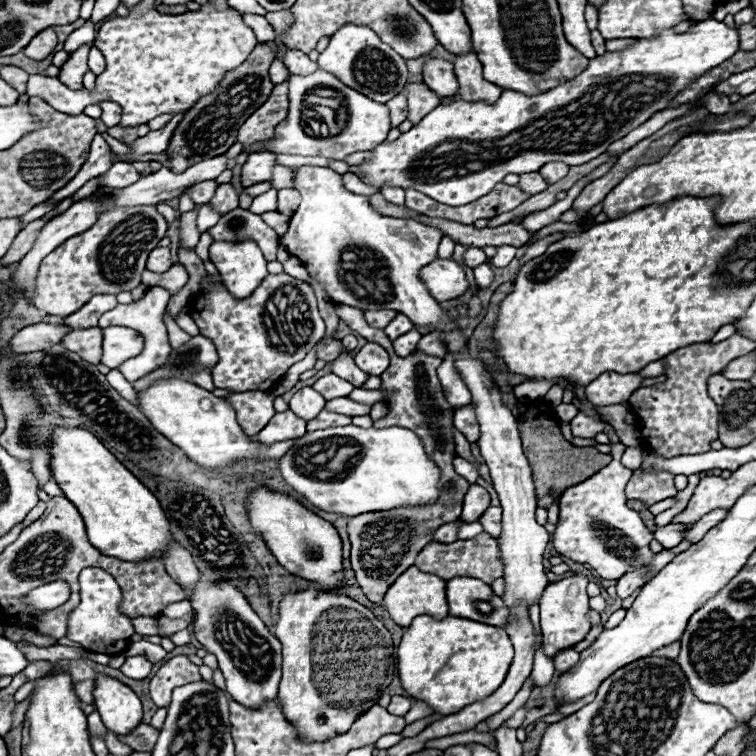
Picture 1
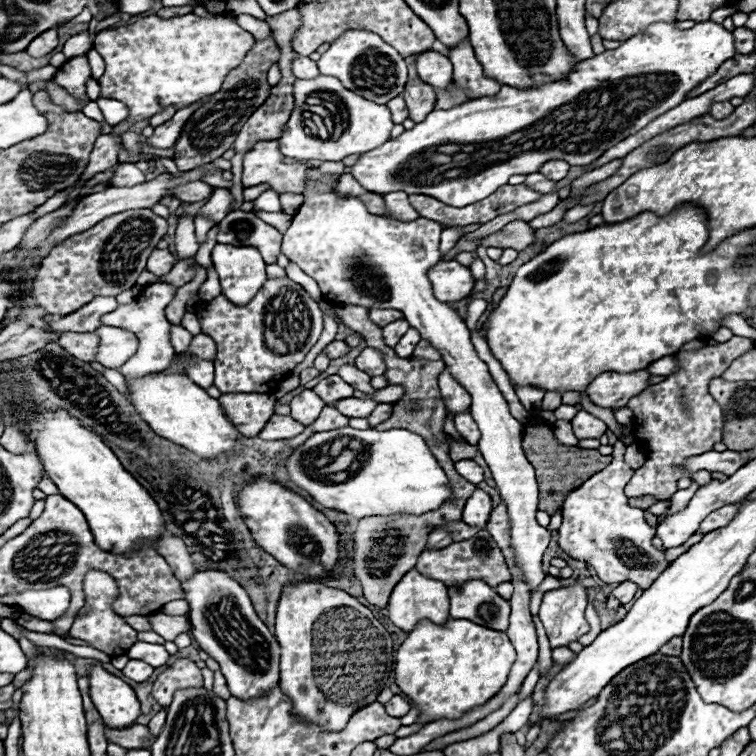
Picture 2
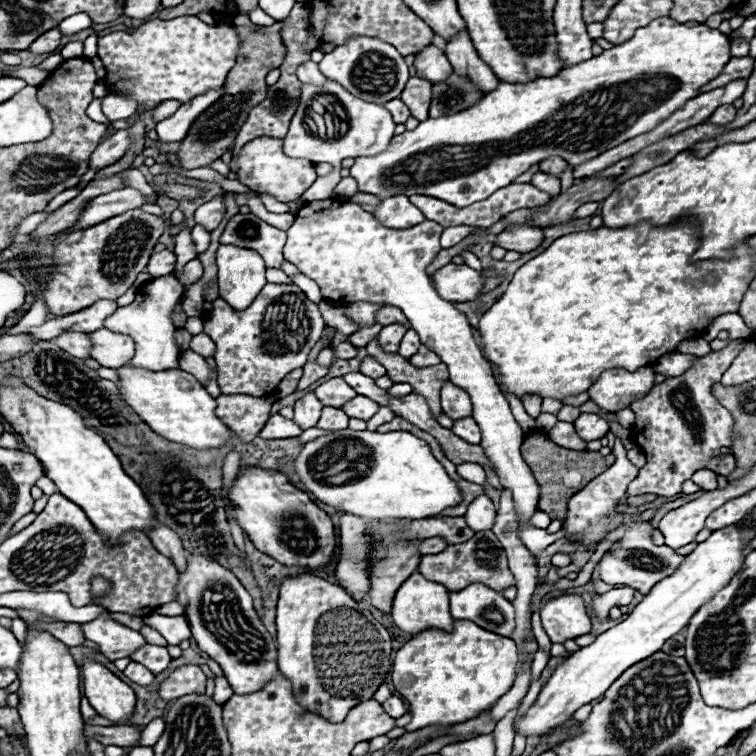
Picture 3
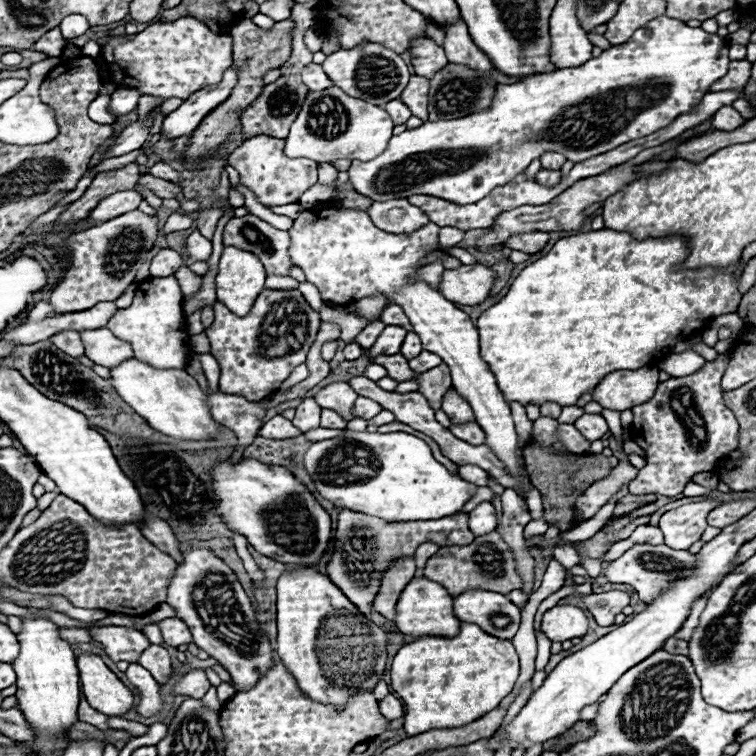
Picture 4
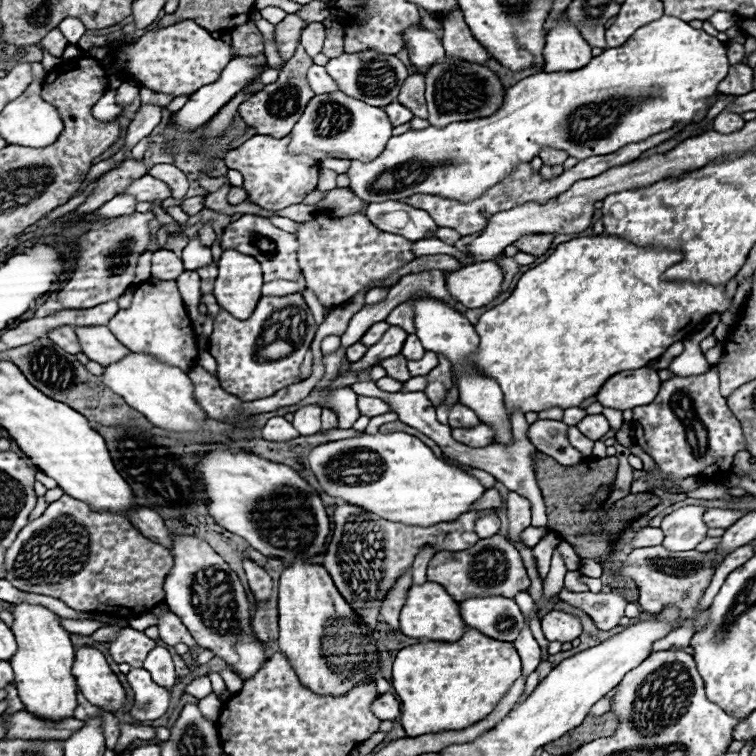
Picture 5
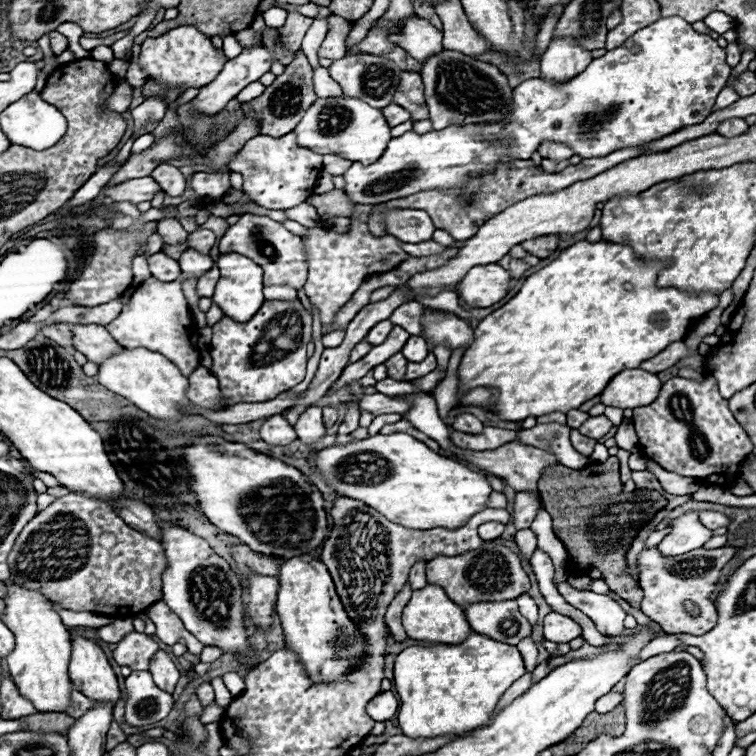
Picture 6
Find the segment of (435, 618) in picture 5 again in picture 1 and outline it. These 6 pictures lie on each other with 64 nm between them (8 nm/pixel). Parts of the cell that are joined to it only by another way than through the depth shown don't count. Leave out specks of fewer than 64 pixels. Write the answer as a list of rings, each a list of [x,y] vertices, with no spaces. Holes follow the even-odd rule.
[[[410,566],[406,572],[402,572],[394,584],[386,590],[382,606],[388,610],[392,620],[398,626],[408,626],[414,616],[420,616],[422,612],[430,616],[448,616],[448,604],[446,604],[446,582],[434,574],[422,572],[416,566]]]

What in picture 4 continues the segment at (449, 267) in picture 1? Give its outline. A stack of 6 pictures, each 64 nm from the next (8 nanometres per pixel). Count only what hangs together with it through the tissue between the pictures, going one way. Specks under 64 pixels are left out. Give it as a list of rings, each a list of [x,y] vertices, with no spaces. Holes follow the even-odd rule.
[[[484,264],[460,266],[454,270],[442,272],[438,290],[450,302],[474,306],[490,296],[494,280],[496,280],[496,274]]]

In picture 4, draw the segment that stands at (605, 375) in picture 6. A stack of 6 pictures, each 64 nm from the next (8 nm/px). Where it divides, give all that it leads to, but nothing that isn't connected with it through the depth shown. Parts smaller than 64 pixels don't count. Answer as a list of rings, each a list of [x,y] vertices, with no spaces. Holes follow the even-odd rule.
[[[592,230],[592,232],[580,232],[576,236],[566,236],[560,238],[552,250],[538,258],[536,262],[528,264],[512,282],[508,294],[494,304],[492,308],[488,308],[480,318],[478,318],[478,334],[480,334],[480,352],[482,358],[490,364],[490,370],[494,372],[500,390],[506,396],[506,402],[520,402],[520,404],[544,404],[546,400],[554,400],[562,406],[572,406],[576,404],[576,400],[586,394],[592,392],[592,388],[602,380],[602,376],[606,376],[608,372],[614,370],[638,370],[642,366],[654,364],[658,360],[662,360],[670,348],[674,348],[678,342],[688,340],[690,336],[694,336],[702,326],[708,324],[710,318],[720,316],[720,314],[730,314],[736,312],[738,304],[740,304],[740,276],[744,270],[744,260],[740,260],[734,266],[728,266],[724,270],[716,270],[716,268],[698,268],[698,270],[684,270],[680,268],[684,264],[684,260],[690,254],[690,246],[686,244],[688,238],[674,234],[674,236],[666,236],[666,238],[646,238],[646,240],[636,240],[632,238],[628,232],[616,232],[616,230]]]

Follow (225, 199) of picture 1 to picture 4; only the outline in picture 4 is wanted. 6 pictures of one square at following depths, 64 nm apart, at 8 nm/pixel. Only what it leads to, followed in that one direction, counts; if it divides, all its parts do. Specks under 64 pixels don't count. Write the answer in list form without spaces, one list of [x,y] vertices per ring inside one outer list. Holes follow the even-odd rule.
[[[210,206],[210,208],[206,208],[206,210],[200,210],[200,214],[198,214],[198,218],[196,218],[196,224],[198,224],[198,230],[206,236],[206,238],[212,238],[212,234],[214,234],[214,228],[216,228],[216,222],[220,220],[220,216],[222,216],[222,210],[220,210],[220,206]]]

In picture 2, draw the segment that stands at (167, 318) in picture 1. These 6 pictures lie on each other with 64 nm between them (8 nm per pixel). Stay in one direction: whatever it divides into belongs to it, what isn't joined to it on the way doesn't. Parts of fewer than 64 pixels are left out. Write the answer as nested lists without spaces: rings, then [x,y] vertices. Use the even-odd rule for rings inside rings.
[[[172,326],[170,342],[172,342],[176,352],[184,352],[190,346],[190,342],[192,342],[192,334],[188,330],[184,330],[182,326]]]

